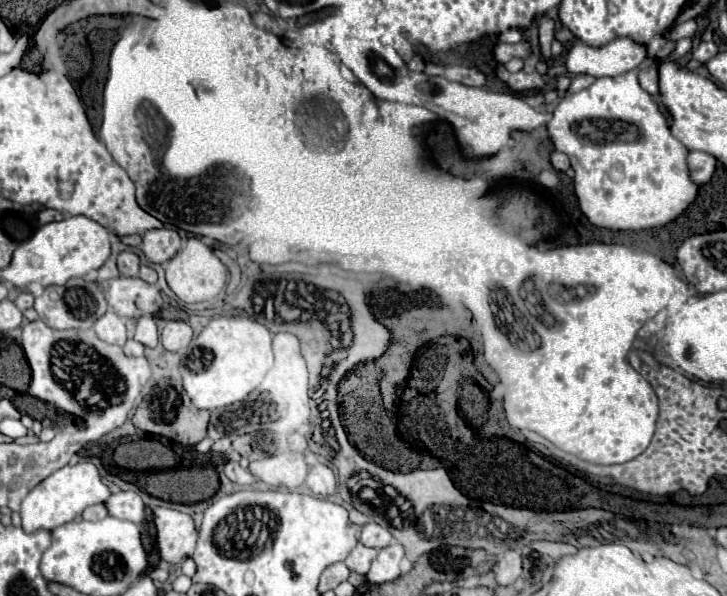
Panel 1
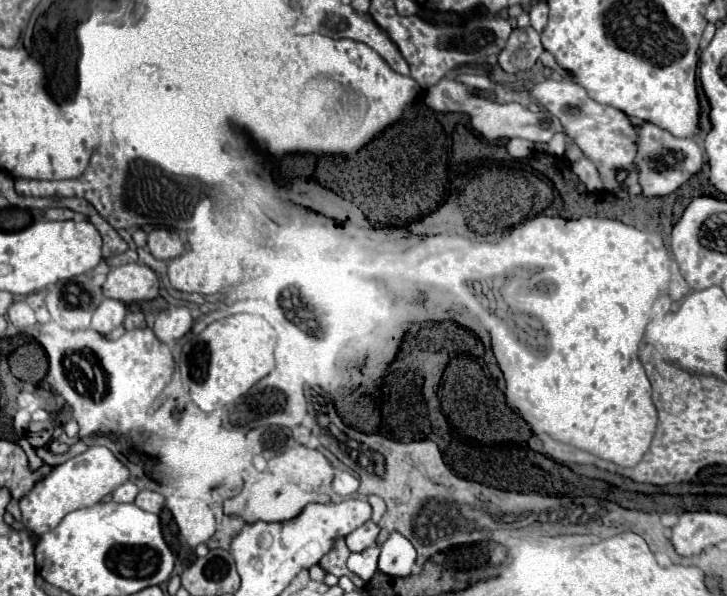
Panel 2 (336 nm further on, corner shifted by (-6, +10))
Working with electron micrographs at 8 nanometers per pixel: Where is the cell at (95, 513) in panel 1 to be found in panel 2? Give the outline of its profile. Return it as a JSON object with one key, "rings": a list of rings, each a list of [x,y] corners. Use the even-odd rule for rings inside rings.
{"rings":[[[127,481],[127,483],[123,483],[121,487],[117,487],[117,489],[111,493],[111,499],[117,501],[117,503],[133,503],[133,499],[135,499],[137,493],[139,493],[139,487],[137,487],[135,483]]]}

